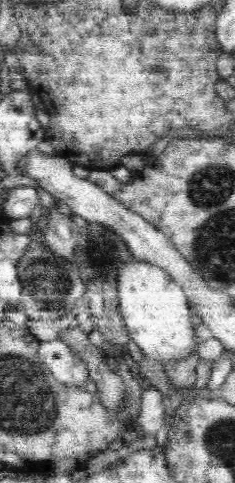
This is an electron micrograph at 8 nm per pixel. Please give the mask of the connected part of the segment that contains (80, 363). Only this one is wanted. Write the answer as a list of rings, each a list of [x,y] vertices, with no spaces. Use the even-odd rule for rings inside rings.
[[[42,341],[39,356],[48,374],[64,384],[85,386],[89,379],[88,361],[84,361],[81,350],[75,350],[64,341]]]

